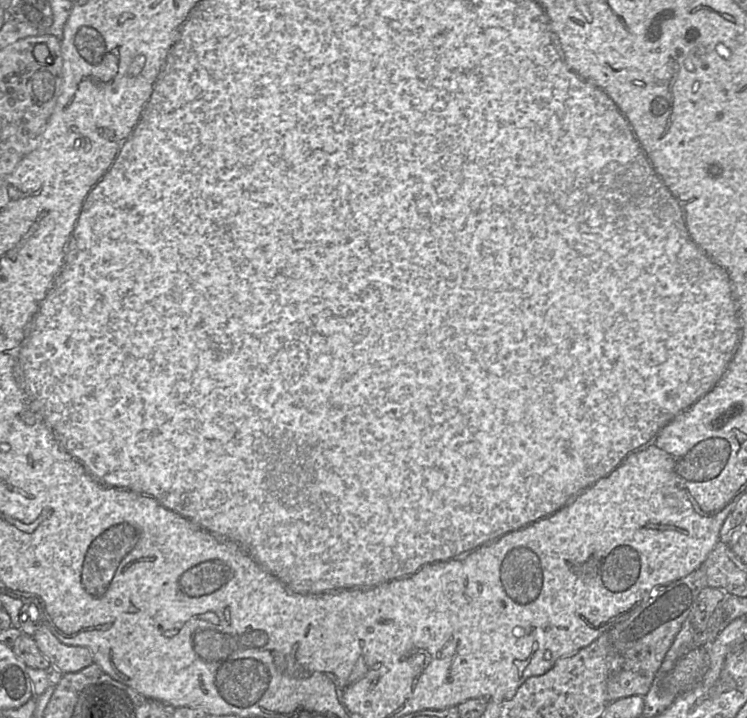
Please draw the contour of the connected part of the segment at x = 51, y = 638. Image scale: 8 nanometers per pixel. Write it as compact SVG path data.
M44 623L38 626L33 639L50 664L62 674L78 672L93 663L88 648L62 643Z

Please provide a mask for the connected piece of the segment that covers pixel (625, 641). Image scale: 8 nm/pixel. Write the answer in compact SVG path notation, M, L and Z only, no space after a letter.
M703 569L657 588L650 598L630 615L607 630L614 647L614 657L607 681L609 702L632 695L645 696L654 681L666 653L695 606L700 592L708 587Z

